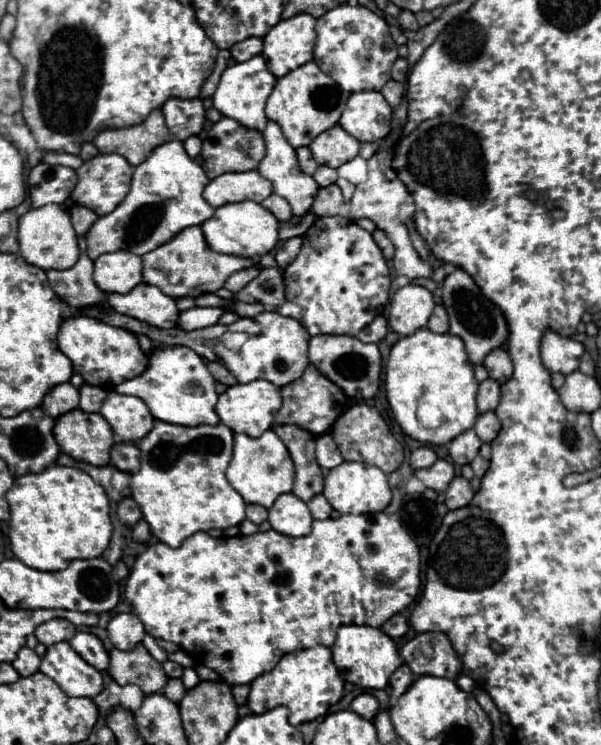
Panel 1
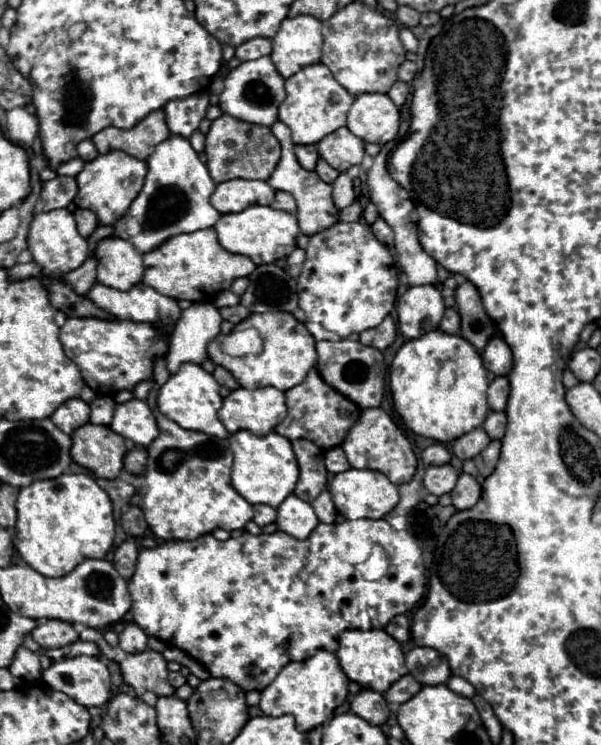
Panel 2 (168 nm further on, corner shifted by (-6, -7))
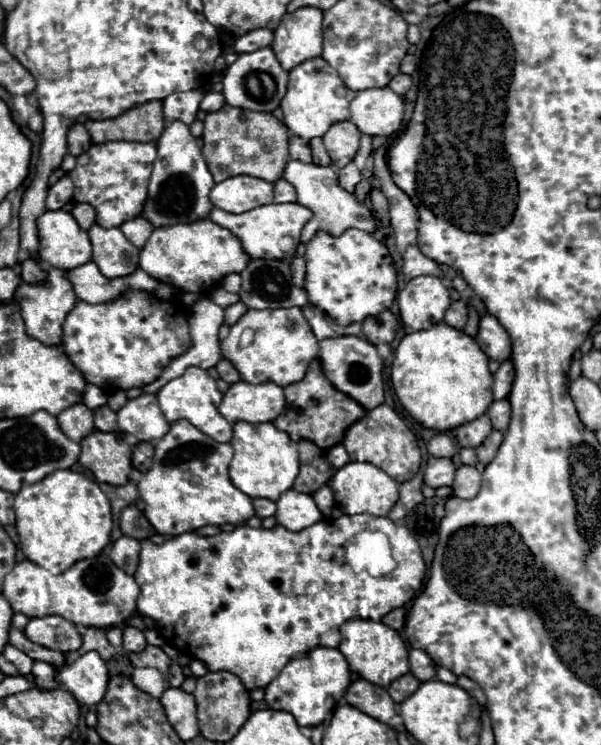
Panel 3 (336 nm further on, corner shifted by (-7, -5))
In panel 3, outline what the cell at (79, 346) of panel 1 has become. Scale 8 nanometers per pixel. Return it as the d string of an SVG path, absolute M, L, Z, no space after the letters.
M128 289L116 299L100 305L90 305L84 301L78 301L74 309L66 315L64 321L64 351L72 359L74 367L84 375L84 379L96 387L100 387L104 393L114 393L116 389L128 391L132 387L144 387L152 381L156 381L162 373L162 369L178 355L182 355L190 345L190 333L188 333L188 311L174 301L160 301L152 297L148 291L134 291Z

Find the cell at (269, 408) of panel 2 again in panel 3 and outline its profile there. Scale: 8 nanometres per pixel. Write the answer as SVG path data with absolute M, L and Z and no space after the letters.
M272 381L268 383L232 383L224 393L218 411L230 421L264 423L274 421L286 407L284 389Z

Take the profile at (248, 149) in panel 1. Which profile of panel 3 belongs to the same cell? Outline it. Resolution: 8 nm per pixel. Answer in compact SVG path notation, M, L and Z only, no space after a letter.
M224 105L220 111L208 113L204 119L202 155L216 183L236 175L250 175L274 183L282 177L284 167L290 161L288 137L288 127L272 113L258 113Z

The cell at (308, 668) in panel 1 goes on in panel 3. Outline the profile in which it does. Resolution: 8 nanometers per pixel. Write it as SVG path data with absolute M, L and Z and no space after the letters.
M316 647L300 659L292 659L282 673L266 687L266 703L270 709L282 709L296 717L298 725L314 727L320 725L336 707L336 701L344 695L350 685L350 669L338 649Z

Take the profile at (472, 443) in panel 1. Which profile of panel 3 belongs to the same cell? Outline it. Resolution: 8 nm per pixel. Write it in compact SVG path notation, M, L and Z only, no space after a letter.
M480 415L478 419L464 423L456 429L456 441L460 447L478 447L492 431L492 423L488 415Z

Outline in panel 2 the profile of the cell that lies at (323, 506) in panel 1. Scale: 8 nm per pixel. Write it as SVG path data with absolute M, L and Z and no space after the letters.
M323 491L311 505L313 505L315 515L317 515L317 519L319 519L321 523L333 523L333 521L335 521L337 511L335 511L335 505L333 505L333 501L331 501L329 491Z

